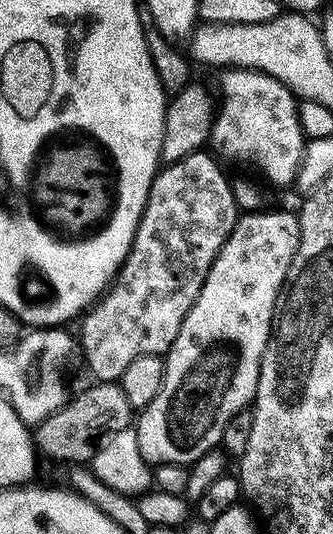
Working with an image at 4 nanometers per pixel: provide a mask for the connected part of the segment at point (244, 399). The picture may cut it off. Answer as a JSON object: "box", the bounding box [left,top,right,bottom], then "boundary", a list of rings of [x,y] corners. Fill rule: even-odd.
{"box":[136,211,300,466],"boundary":[[[266,211],[239,215],[232,234],[228,234],[228,242],[224,242],[220,254],[216,254],[216,262],[212,262],[208,278],[204,278],[204,286],[180,326],[180,334],[176,334],[176,342],[172,342],[170,351],[164,357],[166,369],[160,394],[152,398],[147,408],[141,409],[136,420],[140,454],[144,454],[151,466],[189,466],[205,452],[215,451],[221,445],[224,426],[228,426],[228,422],[238,412],[249,409],[254,403],[276,298],[300,246],[300,222],[297,215],[293,211]]]}

